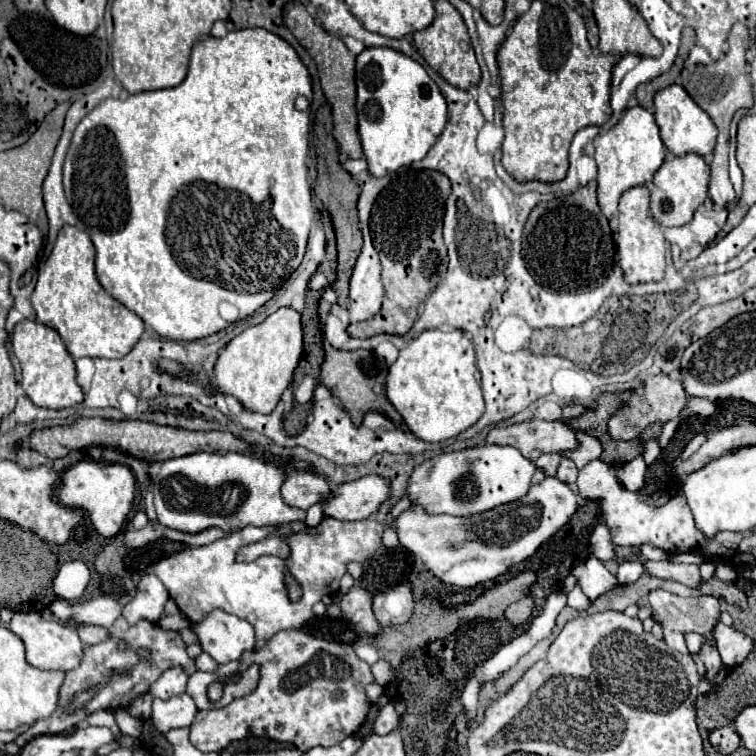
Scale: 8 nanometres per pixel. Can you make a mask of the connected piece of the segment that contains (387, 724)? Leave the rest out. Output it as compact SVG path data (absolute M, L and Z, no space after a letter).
M380 711L378 717L376 717L376 721L374 721L374 733L386 735L392 729L396 729L396 723L398 723L396 711Z

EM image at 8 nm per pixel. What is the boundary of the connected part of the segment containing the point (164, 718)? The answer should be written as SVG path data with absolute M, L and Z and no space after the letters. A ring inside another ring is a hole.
M188 693L174 695L172 699L152 701L152 723L160 733L176 727L188 727L196 715L196 705Z

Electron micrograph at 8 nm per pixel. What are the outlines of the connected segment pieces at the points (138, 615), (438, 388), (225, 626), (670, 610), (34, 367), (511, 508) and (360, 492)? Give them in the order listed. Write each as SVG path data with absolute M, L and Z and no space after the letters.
M154 573L142 575L136 587L136 595L128 605L124 605L122 615L128 619L128 623L138 623L140 619L156 623L168 597L168 589Z
M422 331L390 365L384 391L408 429L422 441L438 443L456 437L484 413L482 389L476 379L474 345L462 331Z
M220 609L210 611L200 623L192 623L192 627L200 639L202 651L216 663L240 659L244 651L254 649L254 627Z
M654 589L648 595L648 603L654 609L654 613L660 617L662 621L662 629L664 629L664 641L672 651L680 651L680 653L688 653L686 643L684 643L684 633L710 633L718 615L720 615L720 605L716 597L710 595L702 595L702 597L680 597L674 595L670 591L664 589Z
M24 319L12 331L12 349L22 367L22 387L34 405L64 409L84 401L84 391L76 381L74 357L66 351L60 335L54 329L38 321Z
M546 477L542 483L532 485L524 499L472 517L426 515L422 507L406 509L398 517L398 539L414 557L422 559L438 579L458 589L472 589L476 583L496 579L512 565L534 555L540 545L570 521L576 509L574 489L556 477Z
M366 475L362 479L356 479L352 483L340 483L332 487L332 499L328 503L322 503L324 515L340 519L340 521L358 521L374 515L378 511L378 505L388 497L388 481L378 475Z

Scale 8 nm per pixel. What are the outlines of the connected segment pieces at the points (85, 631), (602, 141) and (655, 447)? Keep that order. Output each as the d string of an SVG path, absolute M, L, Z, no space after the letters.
M78 627L76 633L80 635L80 641L86 645L96 645L96 643L108 639L106 627Z
M640 105L624 111L624 117L606 133L600 133L594 139L596 163L598 163L598 203L602 213L612 219L618 213L620 195L636 185L646 185L652 181L654 173L664 161L666 147L658 135L658 125L654 113Z
M658 437L656 439L648 439L648 443L644 443L644 461L646 465L652 465L652 461L660 455L660 445L658 445Z

